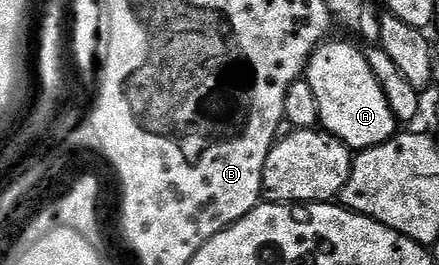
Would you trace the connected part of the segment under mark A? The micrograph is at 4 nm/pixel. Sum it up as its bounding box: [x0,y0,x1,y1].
[305,41,397,152]

